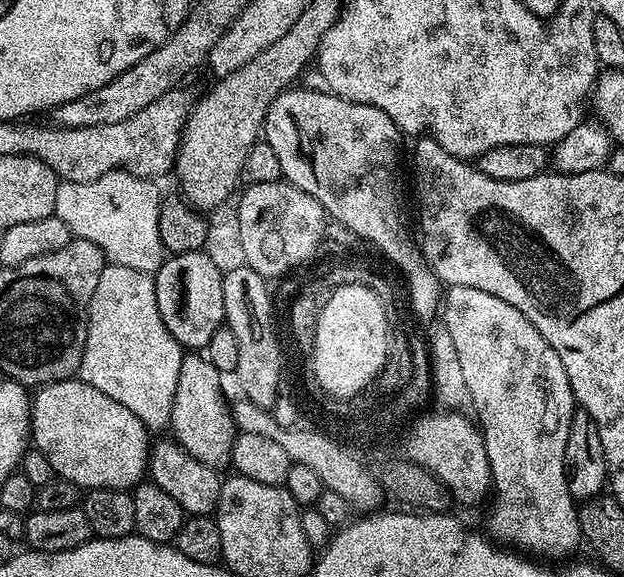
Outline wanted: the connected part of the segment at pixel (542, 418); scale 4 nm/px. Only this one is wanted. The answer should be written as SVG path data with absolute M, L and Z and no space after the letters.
M450 286L443 297L442 315L445 319L443 326L451 333L459 355L464 382L471 391L473 413L481 432L485 434L487 459L493 476L493 510L489 513L488 536L494 542L516 547L541 559L568 558L565 556L575 552L583 538L577 518L579 509L574 497L569 494L565 474L567 435L575 402L567 371L563 371L563 363L559 363L559 355L555 355L551 343L539 335L521 311L479 288Z

